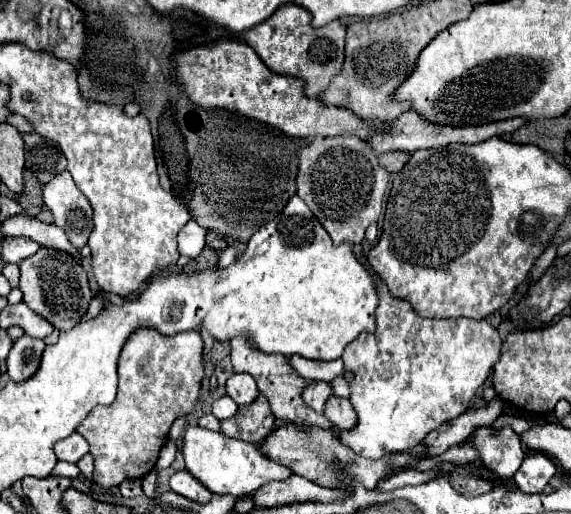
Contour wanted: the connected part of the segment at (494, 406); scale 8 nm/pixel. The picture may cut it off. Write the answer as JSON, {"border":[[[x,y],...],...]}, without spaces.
{"border":[[[494,397],[484,407],[480,407],[480,409],[468,409],[460,417],[448,421],[448,425],[442,425],[440,429],[428,433],[428,437],[424,439],[424,443],[428,447],[428,453],[430,453],[428,457],[436,457],[436,455],[444,453],[448,447],[460,445],[464,439],[468,439],[468,435],[474,429],[492,425],[502,415],[504,405],[506,405],[504,399]]]}

